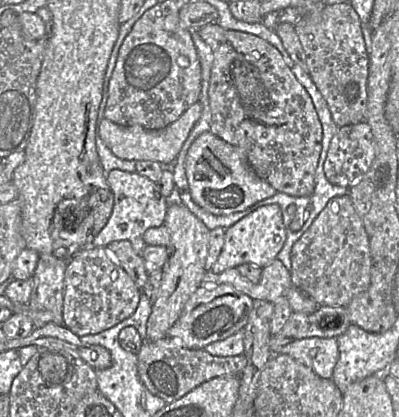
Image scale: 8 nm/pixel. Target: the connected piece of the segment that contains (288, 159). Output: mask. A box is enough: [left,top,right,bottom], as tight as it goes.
[198,22,322,197]

